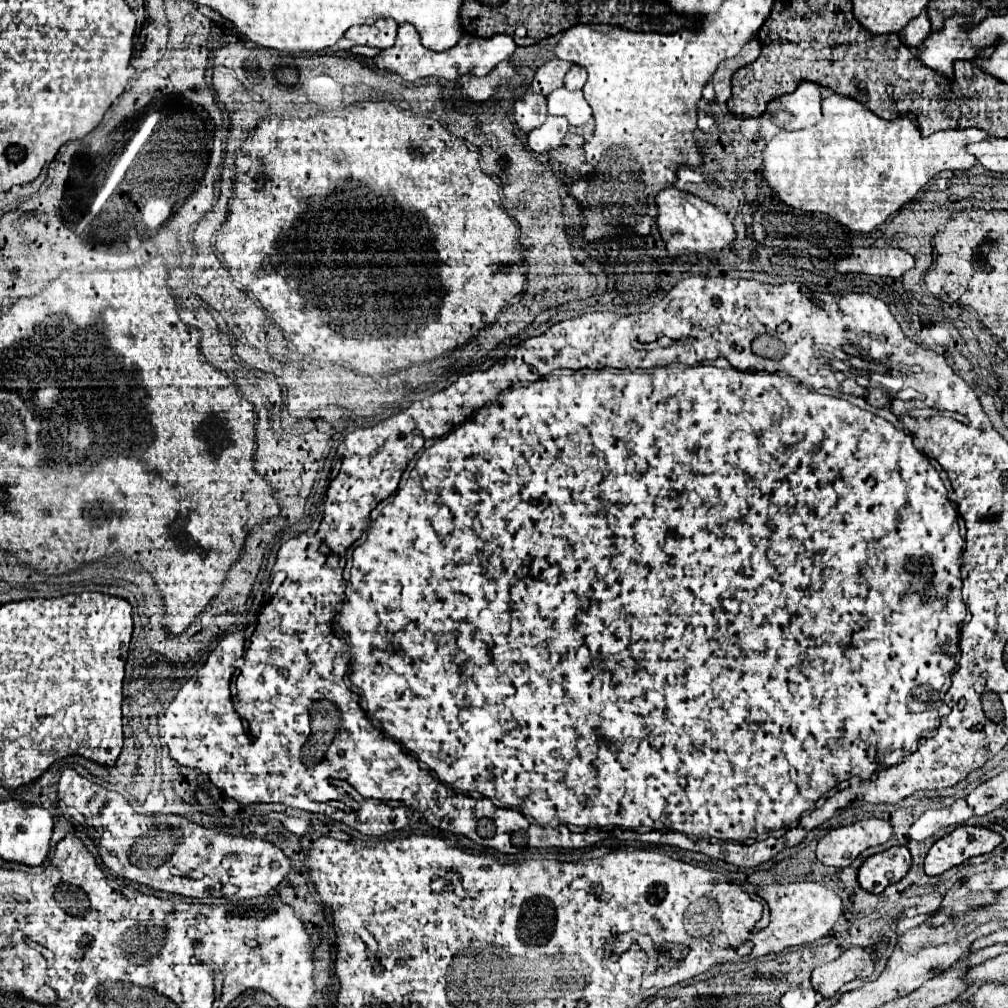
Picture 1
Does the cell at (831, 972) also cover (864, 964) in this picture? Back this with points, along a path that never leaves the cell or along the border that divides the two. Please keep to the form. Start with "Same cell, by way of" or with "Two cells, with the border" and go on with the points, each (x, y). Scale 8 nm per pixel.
Same cell, by way of (847, 964)

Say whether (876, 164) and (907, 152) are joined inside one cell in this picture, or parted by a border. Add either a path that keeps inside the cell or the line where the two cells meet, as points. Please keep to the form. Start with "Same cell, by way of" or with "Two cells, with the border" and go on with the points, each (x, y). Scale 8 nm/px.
Same cell, by way of (897, 157)

